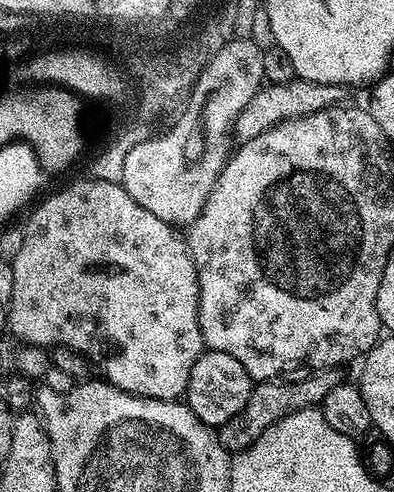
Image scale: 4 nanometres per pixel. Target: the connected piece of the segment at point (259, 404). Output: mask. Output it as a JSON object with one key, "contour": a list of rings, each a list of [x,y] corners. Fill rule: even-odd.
{"contour":[[[344,366],[323,367],[316,373],[309,373],[306,379],[281,377],[258,382],[247,397],[247,405],[243,405],[243,409],[239,409],[239,413],[235,413],[231,421],[216,428],[219,445],[223,445],[223,449],[230,453],[240,453],[250,447],[267,428],[275,425],[283,417],[291,413],[299,413],[308,407],[320,408],[327,395],[346,382],[345,371]]]}

